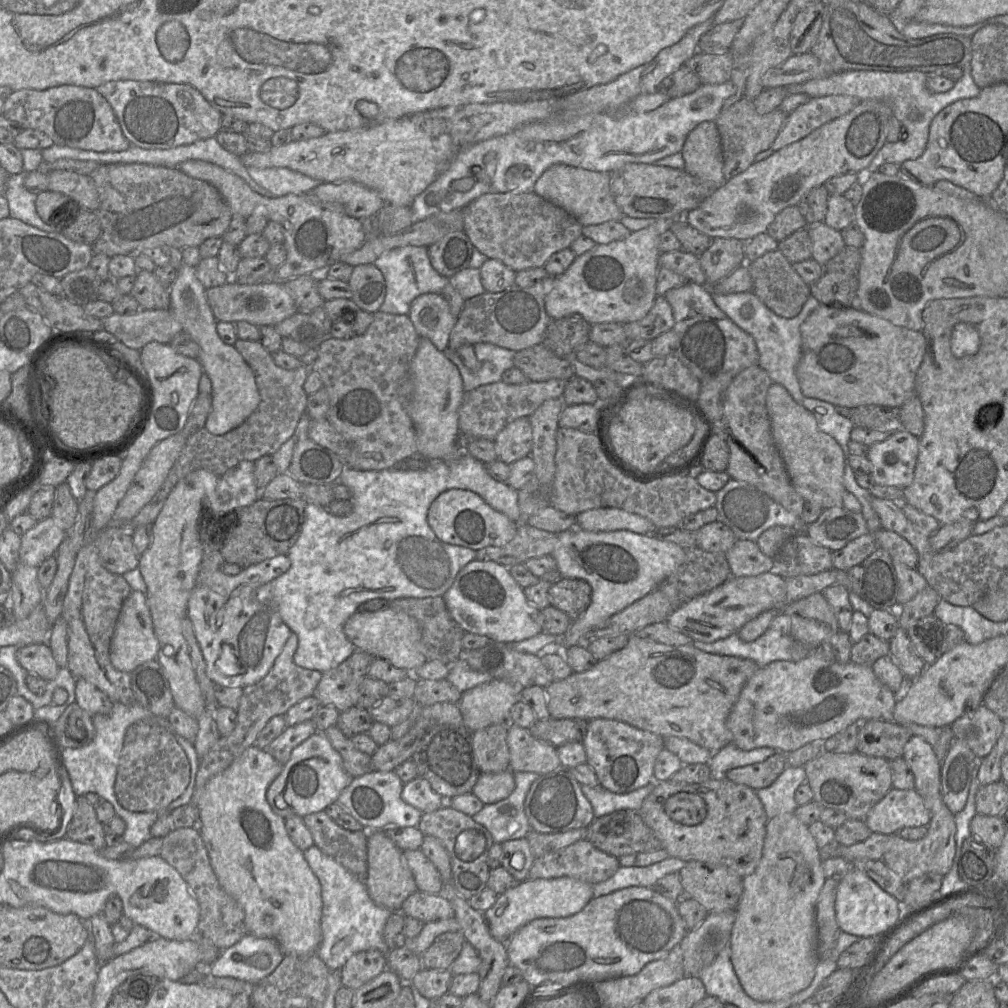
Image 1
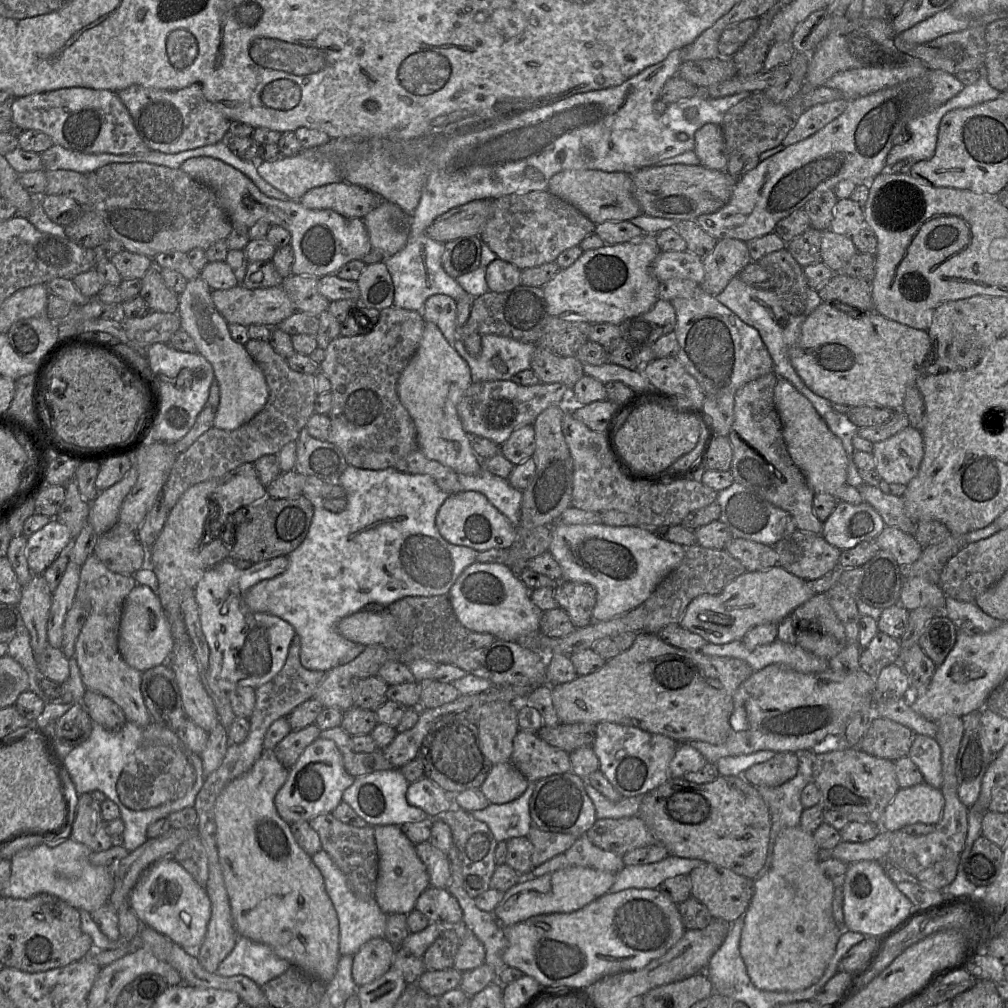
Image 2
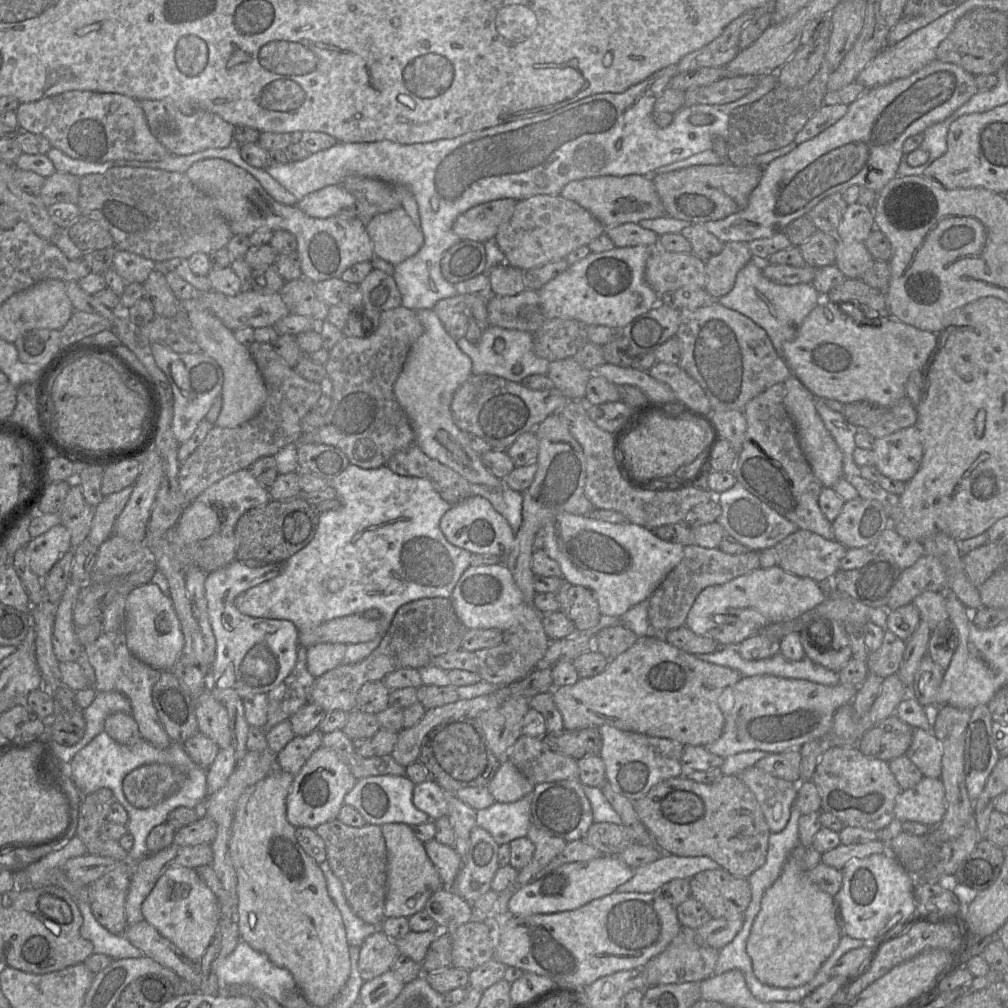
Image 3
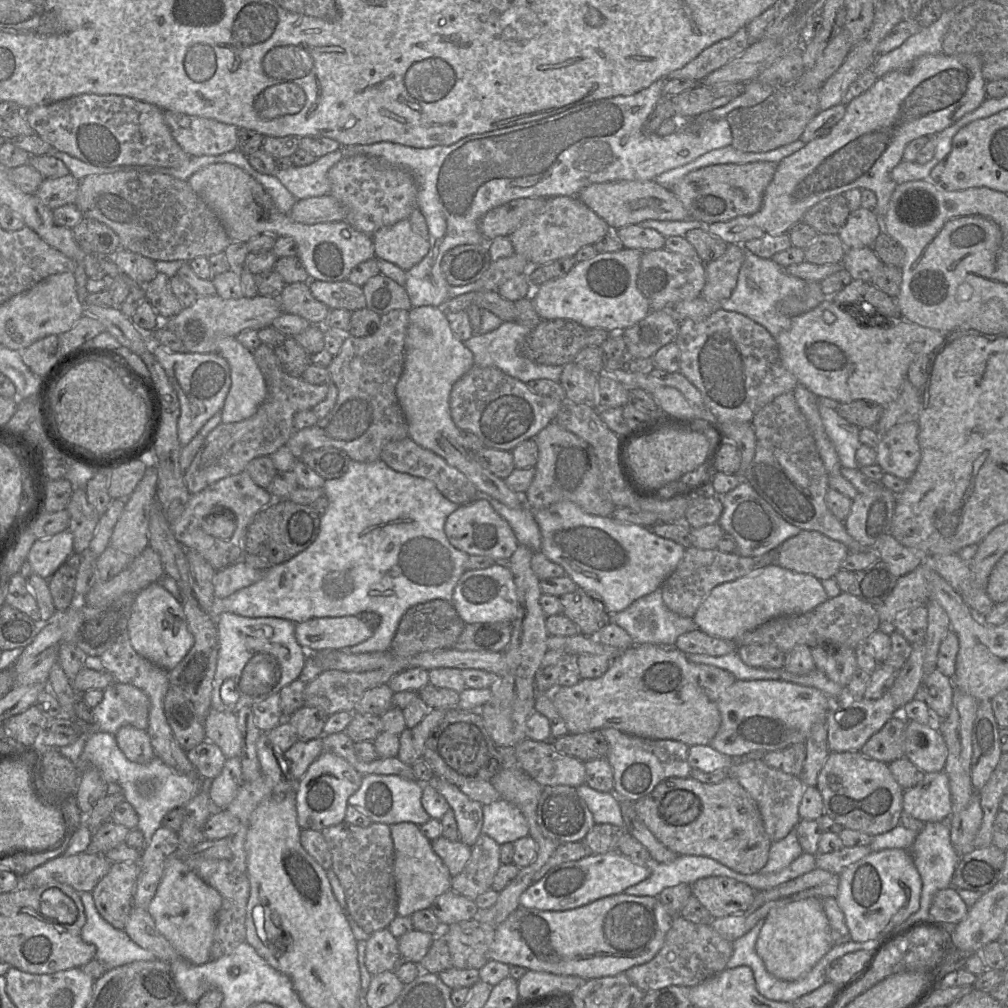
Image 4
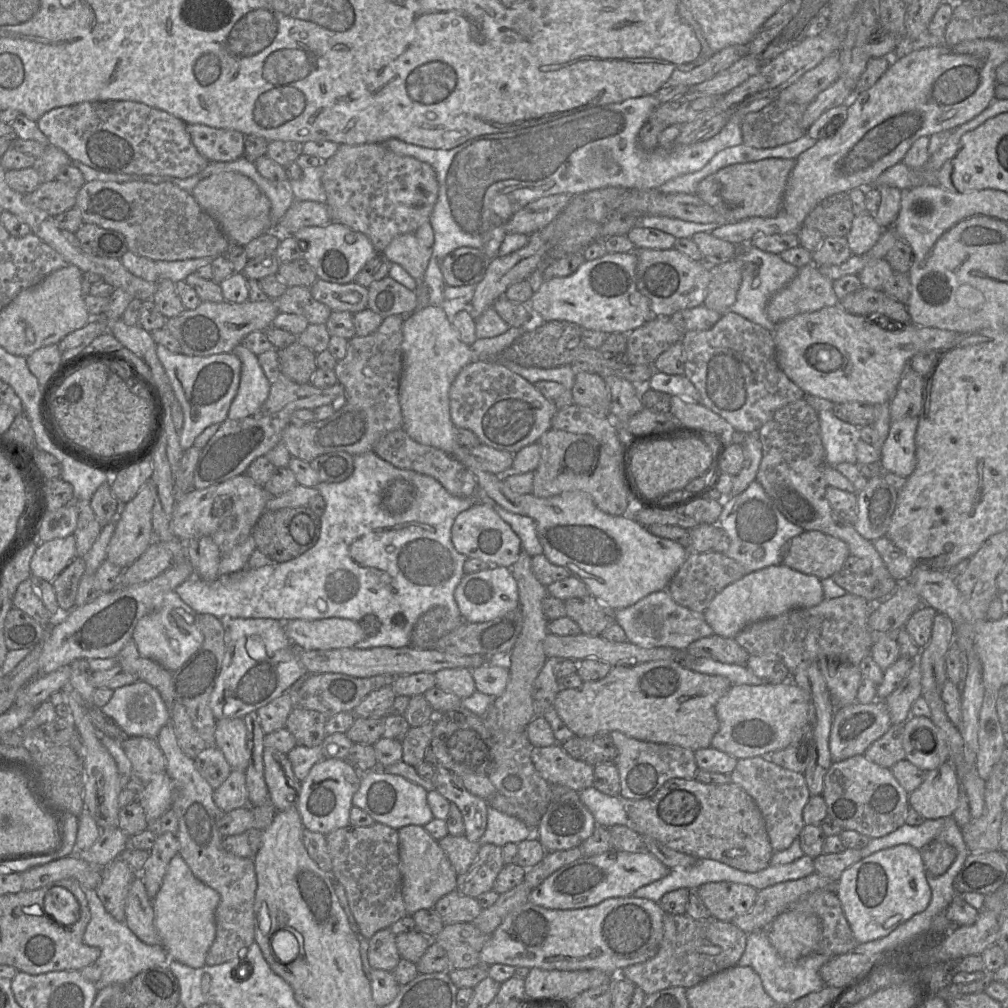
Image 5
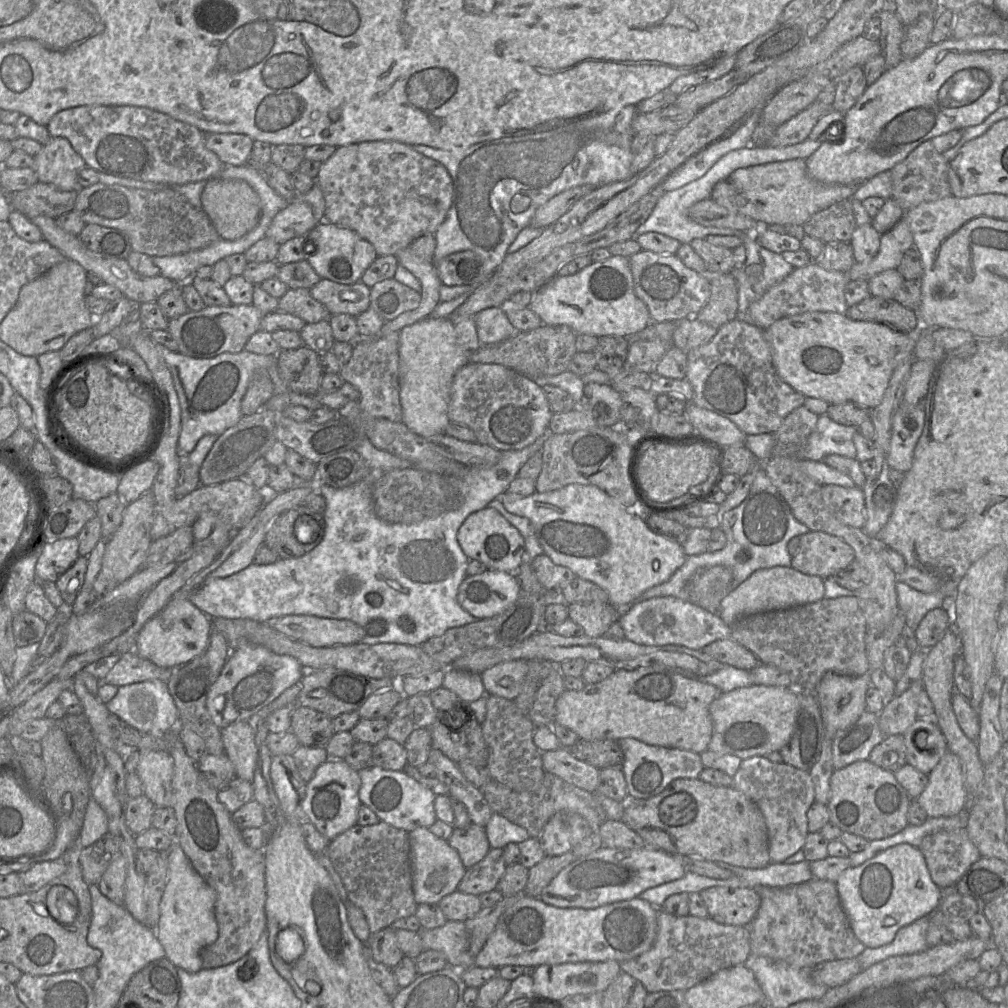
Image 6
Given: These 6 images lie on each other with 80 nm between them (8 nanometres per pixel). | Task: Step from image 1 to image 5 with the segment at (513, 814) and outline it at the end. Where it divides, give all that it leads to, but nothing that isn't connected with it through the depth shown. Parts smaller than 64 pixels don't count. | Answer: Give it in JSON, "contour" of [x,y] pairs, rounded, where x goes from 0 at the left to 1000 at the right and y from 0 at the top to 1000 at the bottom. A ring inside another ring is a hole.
{"contour":[[[484,799],[483,820],[476,836],[490,837],[499,840],[503,836],[515,836],[525,832],[530,827],[530,823],[525,821],[517,813],[498,807]]]}

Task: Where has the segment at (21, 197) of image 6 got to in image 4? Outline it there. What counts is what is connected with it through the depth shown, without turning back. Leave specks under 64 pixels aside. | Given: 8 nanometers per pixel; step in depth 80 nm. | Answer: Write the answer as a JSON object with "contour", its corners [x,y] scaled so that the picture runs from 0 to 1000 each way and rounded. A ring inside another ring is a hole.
{"contour":[[[70,173],[45,177],[34,192],[44,203],[54,208],[65,202],[74,202],[78,184],[79,180]]]}

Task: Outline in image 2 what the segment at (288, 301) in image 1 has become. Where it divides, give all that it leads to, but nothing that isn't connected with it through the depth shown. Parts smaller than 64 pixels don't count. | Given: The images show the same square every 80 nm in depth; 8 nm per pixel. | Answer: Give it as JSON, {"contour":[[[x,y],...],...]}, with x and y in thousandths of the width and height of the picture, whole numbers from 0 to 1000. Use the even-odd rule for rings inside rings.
{"contour":[[[235,282],[224,288],[209,287],[209,296],[214,307],[226,321],[238,321],[244,324],[247,322],[263,322],[272,325],[293,310],[289,298],[279,283],[246,287]]]}

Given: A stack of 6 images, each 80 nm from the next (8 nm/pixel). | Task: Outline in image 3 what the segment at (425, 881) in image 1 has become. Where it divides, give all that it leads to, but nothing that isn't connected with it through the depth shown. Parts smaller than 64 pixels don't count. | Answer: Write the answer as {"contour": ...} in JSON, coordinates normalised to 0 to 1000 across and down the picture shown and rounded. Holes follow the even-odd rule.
{"contour":[[[432,832],[422,835],[421,841],[434,862],[439,879],[446,879],[459,858],[455,847],[450,840],[438,837]]]}

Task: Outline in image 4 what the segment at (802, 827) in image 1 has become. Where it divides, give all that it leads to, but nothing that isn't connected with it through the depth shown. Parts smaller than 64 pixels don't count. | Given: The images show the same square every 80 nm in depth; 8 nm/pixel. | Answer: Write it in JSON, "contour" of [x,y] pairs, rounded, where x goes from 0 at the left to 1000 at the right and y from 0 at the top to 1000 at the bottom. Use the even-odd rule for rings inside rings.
{"contour":[[[805,890],[766,902],[758,912],[750,943],[761,963],[774,972],[788,973],[799,968],[825,940],[825,930],[815,892]]]}

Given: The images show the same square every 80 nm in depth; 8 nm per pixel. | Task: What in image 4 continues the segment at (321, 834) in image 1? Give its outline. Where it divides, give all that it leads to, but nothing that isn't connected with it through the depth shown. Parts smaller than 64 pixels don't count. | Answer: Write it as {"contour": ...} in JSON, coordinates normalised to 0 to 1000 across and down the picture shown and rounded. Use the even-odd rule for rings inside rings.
{"contour":[[[341,814],[319,822],[318,826],[328,845],[329,863],[341,881],[343,895],[351,913],[366,928],[385,921],[395,909],[395,887],[391,869],[392,842],[387,819],[370,815],[365,820],[356,820]]]}

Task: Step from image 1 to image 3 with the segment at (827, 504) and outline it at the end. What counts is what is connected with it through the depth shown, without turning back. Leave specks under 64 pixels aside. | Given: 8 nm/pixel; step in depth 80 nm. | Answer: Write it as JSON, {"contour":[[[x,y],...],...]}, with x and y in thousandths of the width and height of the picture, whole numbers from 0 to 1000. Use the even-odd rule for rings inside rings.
{"contour":[[[789,372],[781,375],[777,382],[778,403],[789,421],[797,450],[816,484],[825,484],[837,472],[836,450],[810,406],[809,392]]]}

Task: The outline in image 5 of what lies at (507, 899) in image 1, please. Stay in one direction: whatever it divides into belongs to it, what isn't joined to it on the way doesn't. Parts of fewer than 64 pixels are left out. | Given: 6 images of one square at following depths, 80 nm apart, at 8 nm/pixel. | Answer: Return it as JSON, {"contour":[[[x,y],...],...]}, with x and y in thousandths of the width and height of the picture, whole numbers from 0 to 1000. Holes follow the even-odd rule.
{"contour":[[[605,842],[595,848],[576,850],[562,857],[529,881],[524,894],[544,902],[573,902],[594,897],[608,890],[628,889],[635,880],[652,874],[665,865],[645,845],[625,846]]]}

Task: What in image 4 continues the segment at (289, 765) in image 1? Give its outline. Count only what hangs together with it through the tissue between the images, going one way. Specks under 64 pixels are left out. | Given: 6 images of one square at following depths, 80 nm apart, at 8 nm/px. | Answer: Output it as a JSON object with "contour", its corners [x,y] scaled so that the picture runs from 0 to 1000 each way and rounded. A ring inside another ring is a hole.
{"contour":[[[320,745],[294,777],[293,793],[297,820],[318,824],[341,815],[346,791],[357,782],[359,773],[360,769],[341,752]]]}

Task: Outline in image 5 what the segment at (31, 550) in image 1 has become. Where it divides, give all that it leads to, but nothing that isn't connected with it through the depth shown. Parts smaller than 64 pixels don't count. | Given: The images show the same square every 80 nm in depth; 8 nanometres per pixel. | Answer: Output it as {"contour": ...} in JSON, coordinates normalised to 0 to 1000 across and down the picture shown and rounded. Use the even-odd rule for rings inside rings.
{"contour":[[[72,530],[41,538],[30,557],[31,569],[52,577],[74,553]]]}

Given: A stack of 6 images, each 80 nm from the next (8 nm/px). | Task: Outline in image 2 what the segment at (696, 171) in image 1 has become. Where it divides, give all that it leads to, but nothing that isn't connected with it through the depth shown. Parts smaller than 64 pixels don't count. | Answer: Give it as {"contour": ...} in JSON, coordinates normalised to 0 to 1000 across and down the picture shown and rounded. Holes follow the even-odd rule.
{"contour":[[[699,123],[688,133],[690,152],[693,163],[711,170],[720,168],[719,140],[713,124]]]}

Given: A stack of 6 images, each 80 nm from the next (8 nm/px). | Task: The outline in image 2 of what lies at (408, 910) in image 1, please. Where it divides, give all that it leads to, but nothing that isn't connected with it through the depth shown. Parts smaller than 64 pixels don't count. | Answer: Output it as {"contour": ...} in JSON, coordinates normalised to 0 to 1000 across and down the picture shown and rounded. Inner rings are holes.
{"contour":[[[426,879],[414,891],[412,903],[421,907],[427,916],[438,916],[444,919],[458,918],[457,900],[442,882]]]}

